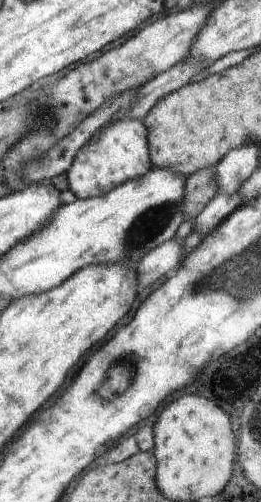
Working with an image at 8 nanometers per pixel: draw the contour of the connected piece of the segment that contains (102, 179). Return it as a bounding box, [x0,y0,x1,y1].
[66,119,152,199]

